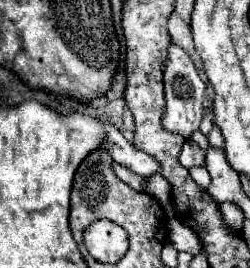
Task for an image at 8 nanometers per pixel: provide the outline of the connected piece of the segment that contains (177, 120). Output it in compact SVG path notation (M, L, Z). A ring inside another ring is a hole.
M170 44L168 48L168 62L166 62L166 70L164 70L164 92L166 92L166 110L164 110L164 118L162 118L162 126L170 132L182 134L184 138L190 138L194 130L198 130L200 120L204 116L204 92L206 92L206 84L200 78L198 70L194 68L188 52L176 44Z

